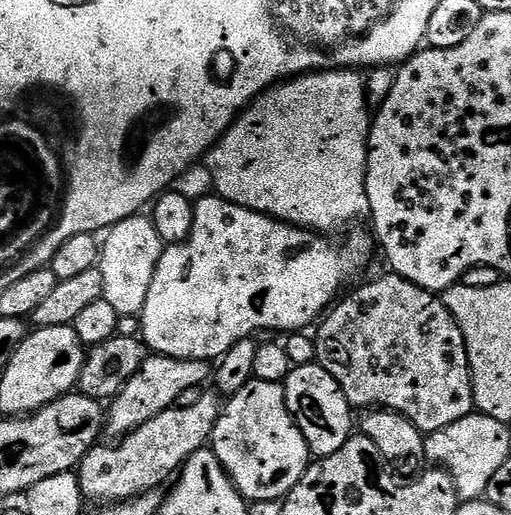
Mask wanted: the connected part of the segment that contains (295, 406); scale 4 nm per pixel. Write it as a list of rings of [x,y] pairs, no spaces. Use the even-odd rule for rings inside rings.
[[[318,364],[293,366],[283,383],[288,411],[294,416],[302,436],[306,436],[309,451],[317,459],[330,456],[342,448],[354,434],[354,408],[346,400],[338,380]]]

